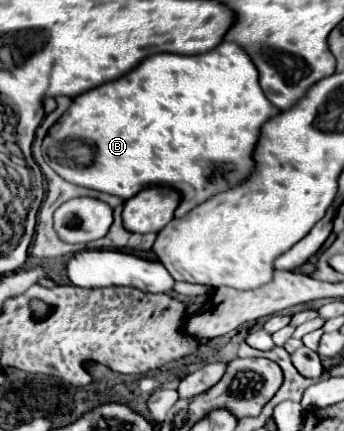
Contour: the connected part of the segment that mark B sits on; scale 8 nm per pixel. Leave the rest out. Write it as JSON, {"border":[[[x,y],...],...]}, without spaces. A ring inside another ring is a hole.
{"border":[[[223,42],[211,52],[197,56],[153,54],[129,74],[73,98],[69,110],[47,132],[43,156],[67,182],[115,194],[123,200],[129,200],[148,186],[171,186],[181,193],[175,216],[183,218],[195,206],[203,204],[203,200],[249,180],[257,166],[253,154],[261,138],[261,128],[279,112],[263,96],[253,60],[235,42]]]}

